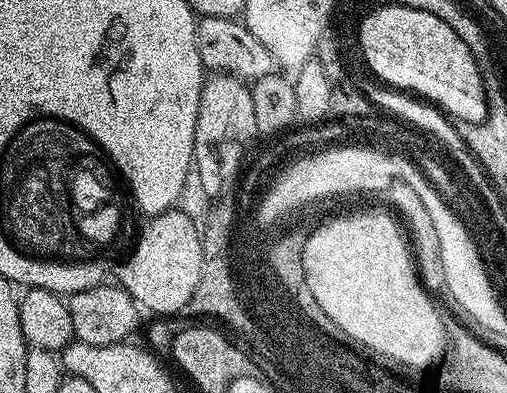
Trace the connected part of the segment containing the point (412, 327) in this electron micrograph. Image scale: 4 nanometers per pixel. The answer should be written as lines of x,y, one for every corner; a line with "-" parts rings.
359,211
356,215
331,219
316,231
314,228
304,242
305,280
317,304
345,334
378,345
393,353
396,359
407,359
411,364
433,357
449,335
443,331
438,309
431,304
432,296
419,279
404,228
394,214
384,211

